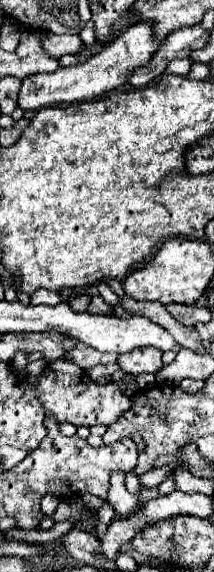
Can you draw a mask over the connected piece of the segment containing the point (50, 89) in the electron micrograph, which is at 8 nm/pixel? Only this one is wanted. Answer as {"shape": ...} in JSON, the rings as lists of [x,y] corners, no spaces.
{"shape":[[[138,23],[132,25],[126,33],[120,33],[114,41],[104,45],[100,53],[80,61],[74,67],[62,67],[52,73],[36,73],[26,79],[22,79],[20,89],[20,109],[32,109],[38,111],[42,107],[50,107],[56,103],[74,103],[74,101],[86,101],[94,99],[106,91],[114,91],[120,85],[128,81],[128,77],[134,73],[136,67],[142,67],[150,61],[150,57],[160,47],[160,41],[152,33],[152,23]]]}

